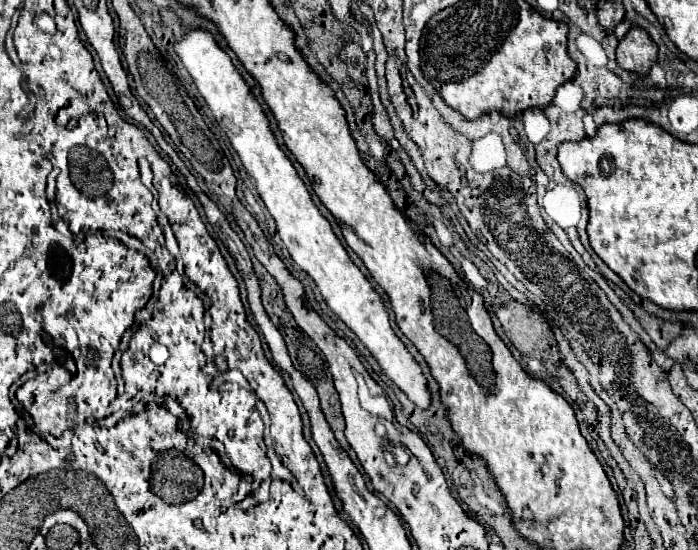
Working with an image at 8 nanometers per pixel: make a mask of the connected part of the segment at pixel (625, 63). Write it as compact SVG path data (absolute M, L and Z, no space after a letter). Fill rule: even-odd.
M638 26L632 28L616 48L618 66L636 76L648 76L648 70L654 66L656 56L658 46L652 42L648 32Z

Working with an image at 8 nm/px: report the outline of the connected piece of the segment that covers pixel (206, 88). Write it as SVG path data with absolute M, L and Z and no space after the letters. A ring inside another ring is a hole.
M188 28L174 42L174 50L184 62L184 68L190 72L200 96L206 100L212 116L218 120L220 128L230 138L230 144L238 152L246 172L256 180L256 190L264 200L268 212L276 220L278 234L286 244L292 260L316 282L322 298L330 306L330 310L360 338L360 342L372 352L372 356L382 366L384 374L392 378L408 398L420 406L430 406L430 392L426 386L426 378L422 376L420 366L406 350L402 340L394 334L388 322L386 306L376 290L370 286L360 268L352 262L340 240L336 238L330 222L316 208L310 190L304 180L298 176L294 164L278 146L274 132L270 130L270 122L254 98L250 86L232 64L230 56L220 48L214 34L204 28Z

